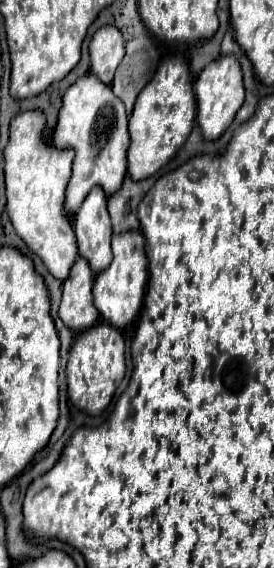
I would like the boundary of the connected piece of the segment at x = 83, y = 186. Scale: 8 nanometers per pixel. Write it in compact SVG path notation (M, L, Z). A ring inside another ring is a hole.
M95 74L79 78L63 96L63 106L59 110L57 126L53 130L51 142L57 148L73 148L73 176L67 186L65 208L75 214L83 204L85 196L93 186L101 186L107 196L119 190L127 172L127 112L123 102L113 94L109 84L103 84Z

